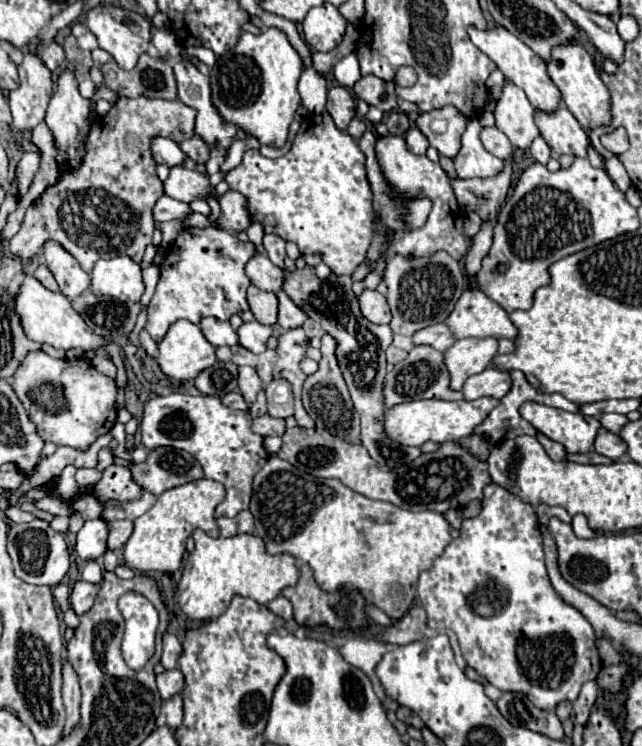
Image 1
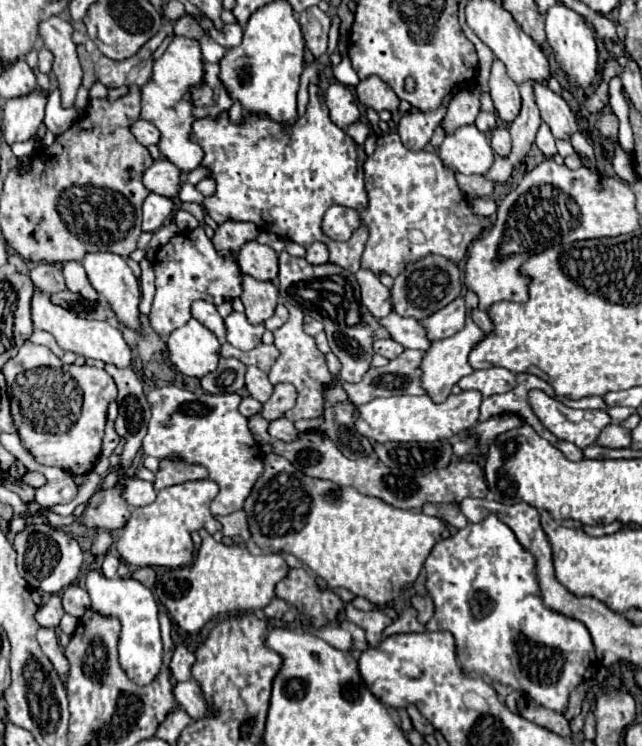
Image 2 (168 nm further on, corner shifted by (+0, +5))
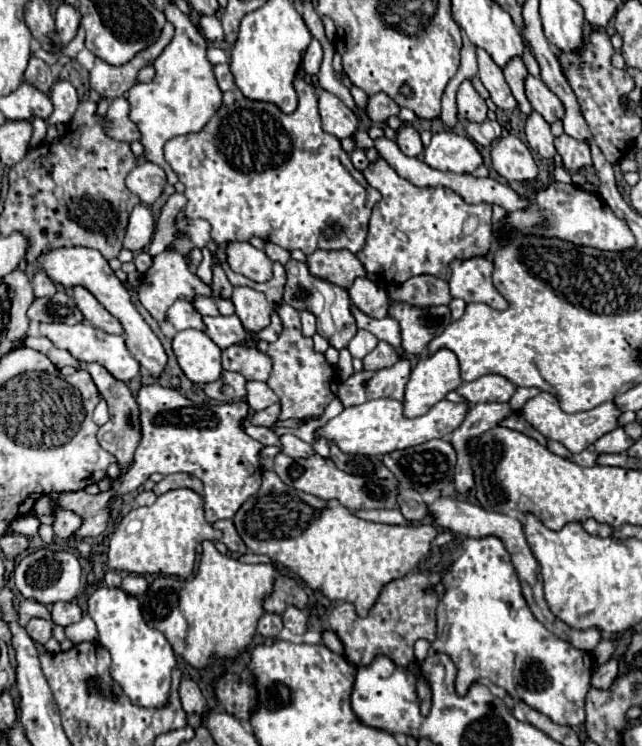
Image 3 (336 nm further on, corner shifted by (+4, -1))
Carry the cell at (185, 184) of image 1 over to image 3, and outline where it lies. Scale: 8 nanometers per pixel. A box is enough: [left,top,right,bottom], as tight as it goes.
[125,161,167,205]

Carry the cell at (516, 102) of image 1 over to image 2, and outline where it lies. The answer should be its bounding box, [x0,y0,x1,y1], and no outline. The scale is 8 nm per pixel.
[489,59,521,123]

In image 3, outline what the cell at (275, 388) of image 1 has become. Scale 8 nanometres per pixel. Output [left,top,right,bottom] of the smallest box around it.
[249,403,281,427]

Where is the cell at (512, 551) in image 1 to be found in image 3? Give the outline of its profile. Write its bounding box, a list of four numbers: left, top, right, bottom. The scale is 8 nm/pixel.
[431,537,593,725]

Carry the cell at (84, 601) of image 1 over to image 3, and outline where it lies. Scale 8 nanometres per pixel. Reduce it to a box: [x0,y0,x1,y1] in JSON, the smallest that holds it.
[51,601,83,627]

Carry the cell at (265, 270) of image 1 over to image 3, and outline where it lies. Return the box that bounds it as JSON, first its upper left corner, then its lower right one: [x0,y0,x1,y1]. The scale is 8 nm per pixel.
[225,241,273,283]

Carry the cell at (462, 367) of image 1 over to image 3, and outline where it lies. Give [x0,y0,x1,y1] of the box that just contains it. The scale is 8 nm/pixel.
[403,349,461,419]

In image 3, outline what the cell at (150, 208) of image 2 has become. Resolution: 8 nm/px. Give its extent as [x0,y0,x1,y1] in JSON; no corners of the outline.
[123,203,155,253]

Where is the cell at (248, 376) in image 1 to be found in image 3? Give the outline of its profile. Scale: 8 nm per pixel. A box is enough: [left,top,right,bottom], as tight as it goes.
[247,381,279,411]

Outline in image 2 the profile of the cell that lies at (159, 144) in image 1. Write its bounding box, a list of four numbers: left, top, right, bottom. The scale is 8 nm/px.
[131,119,161,147]

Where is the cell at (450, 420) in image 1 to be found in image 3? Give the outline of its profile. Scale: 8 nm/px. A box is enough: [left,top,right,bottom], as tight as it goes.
[315,399,467,455]

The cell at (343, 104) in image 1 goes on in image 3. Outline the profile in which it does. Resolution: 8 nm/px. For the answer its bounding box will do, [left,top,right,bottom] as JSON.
[319,91,357,139]

